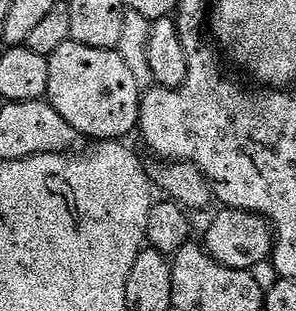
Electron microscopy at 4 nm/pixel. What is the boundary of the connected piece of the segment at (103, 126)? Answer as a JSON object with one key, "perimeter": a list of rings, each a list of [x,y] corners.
{"perimeter":[[[70,40],[47,60],[50,68],[47,101],[51,102],[58,116],[62,116],[62,120],[76,130],[77,135],[96,138],[92,140],[124,140],[131,130],[133,133],[139,127],[142,88],[138,80],[134,80],[130,68],[126,68],[126,60],[122,60],[119,49],[86,48]]]}

